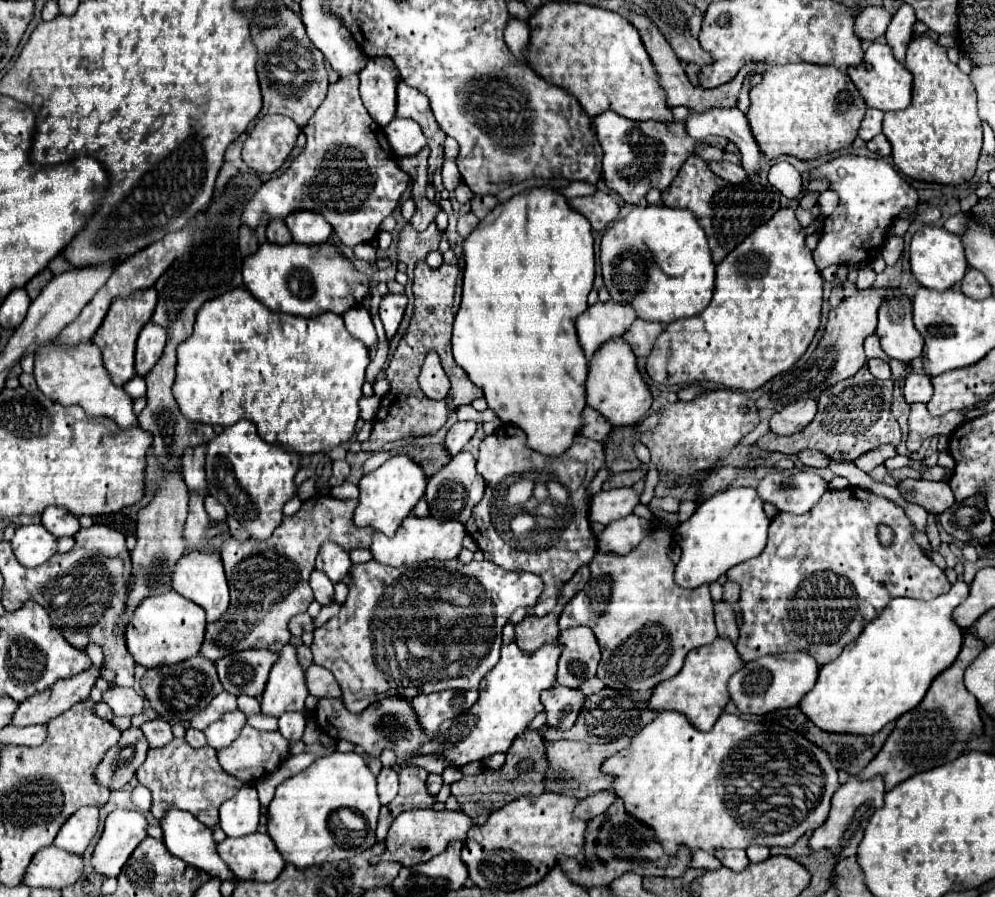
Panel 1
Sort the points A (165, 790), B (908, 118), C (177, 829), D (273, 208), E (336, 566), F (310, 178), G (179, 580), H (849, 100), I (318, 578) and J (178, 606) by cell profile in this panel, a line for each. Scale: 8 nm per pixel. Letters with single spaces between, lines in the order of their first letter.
A
B
C
D F
E
G
H
I
J

